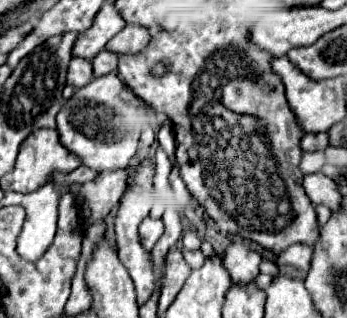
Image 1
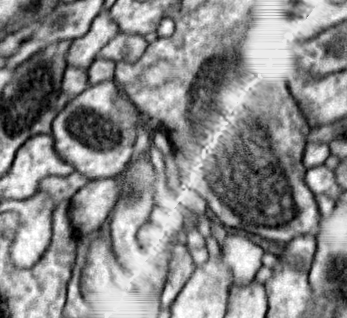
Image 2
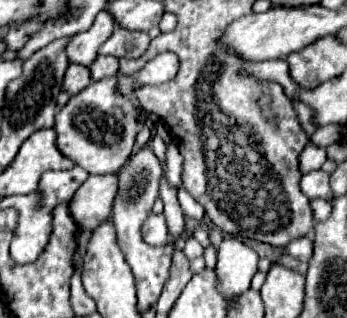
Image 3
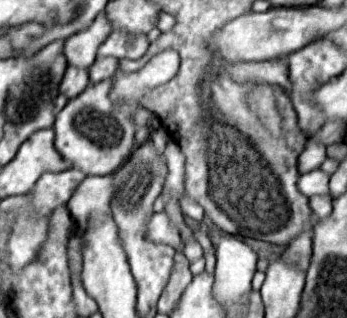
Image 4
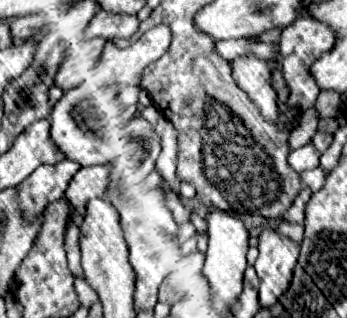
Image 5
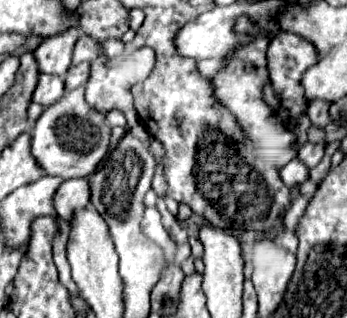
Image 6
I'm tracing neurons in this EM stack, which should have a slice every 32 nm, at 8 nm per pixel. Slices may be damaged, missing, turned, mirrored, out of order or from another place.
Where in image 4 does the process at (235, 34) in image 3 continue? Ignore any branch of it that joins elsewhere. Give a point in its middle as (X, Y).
(258, 36)

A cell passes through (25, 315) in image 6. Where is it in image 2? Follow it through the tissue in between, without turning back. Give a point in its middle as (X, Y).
(30, 300)

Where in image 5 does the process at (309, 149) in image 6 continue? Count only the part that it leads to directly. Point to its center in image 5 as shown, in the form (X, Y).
(321, 141)

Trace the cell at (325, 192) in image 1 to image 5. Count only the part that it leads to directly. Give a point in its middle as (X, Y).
(307, 158)

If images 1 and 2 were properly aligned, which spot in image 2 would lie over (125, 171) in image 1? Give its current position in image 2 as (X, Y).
(121, 177)

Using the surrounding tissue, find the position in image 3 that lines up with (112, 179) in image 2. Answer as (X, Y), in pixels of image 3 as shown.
(116, 173)

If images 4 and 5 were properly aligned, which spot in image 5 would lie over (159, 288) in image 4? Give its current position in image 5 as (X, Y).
(160, 276)

